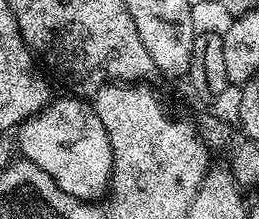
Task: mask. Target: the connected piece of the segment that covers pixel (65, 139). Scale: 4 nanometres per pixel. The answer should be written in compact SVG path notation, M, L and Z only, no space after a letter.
M78 95L51 100L34 117L17 126L16 149L25 160L48 171L68 195L81 201L99 202L107 196L114 170L110 136L97 109Z

